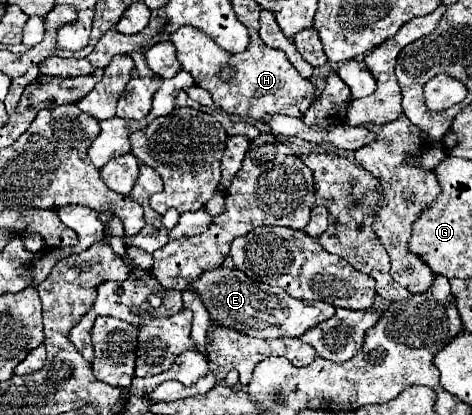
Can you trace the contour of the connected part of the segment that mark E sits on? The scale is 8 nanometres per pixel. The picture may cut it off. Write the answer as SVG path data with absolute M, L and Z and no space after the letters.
M220 264L216 270L202 272L202 276L198 276L188 288L198 294L198 298L210 312L212 324L224 324L224 328L236 328L236 332L244 332L246 336L254 338L300 338L306 330L316 328L336 312L334 306L326 302L298 300L278 286L254 282L230 264Z

